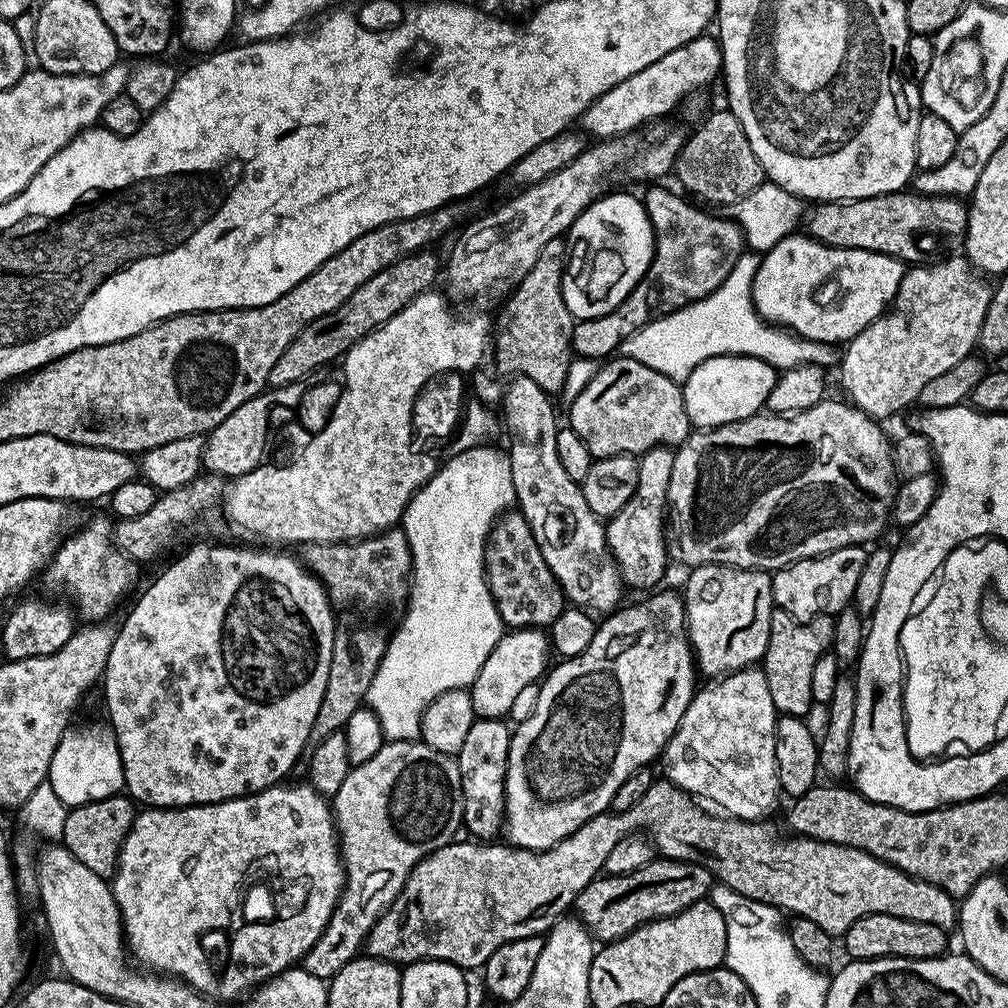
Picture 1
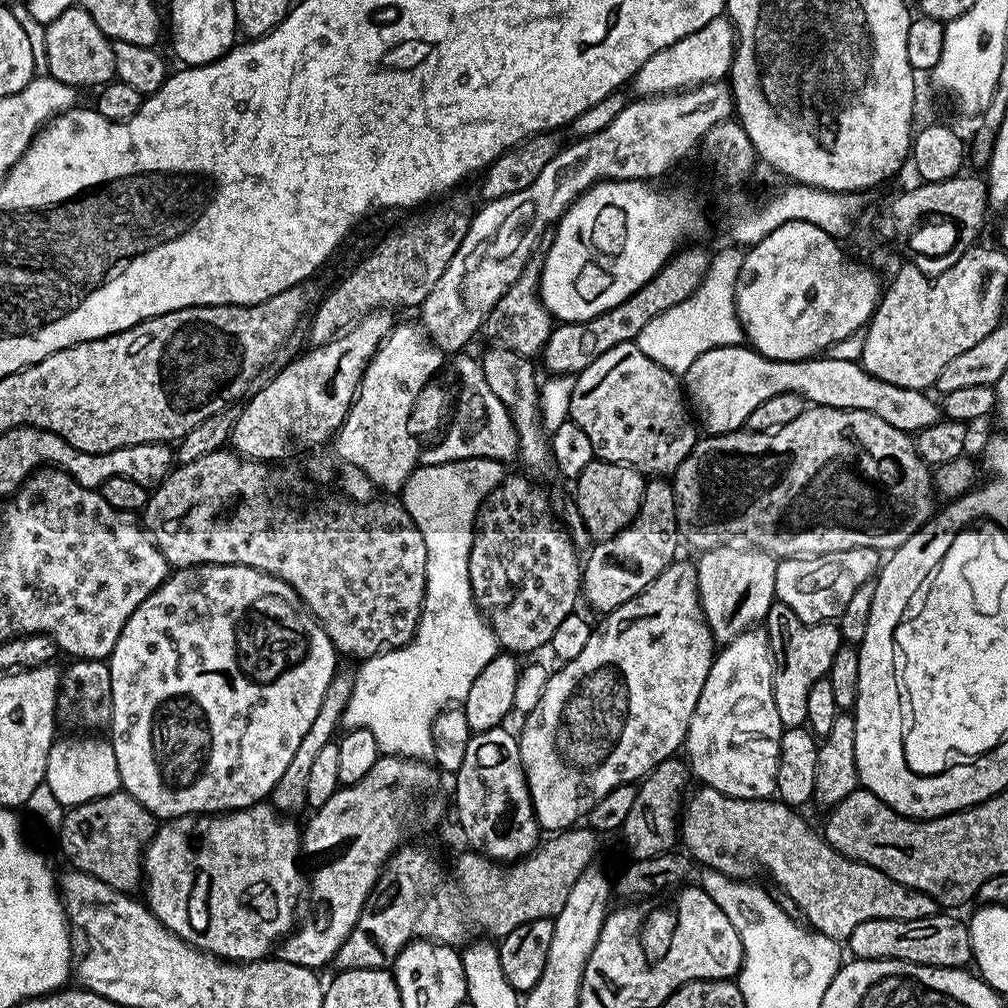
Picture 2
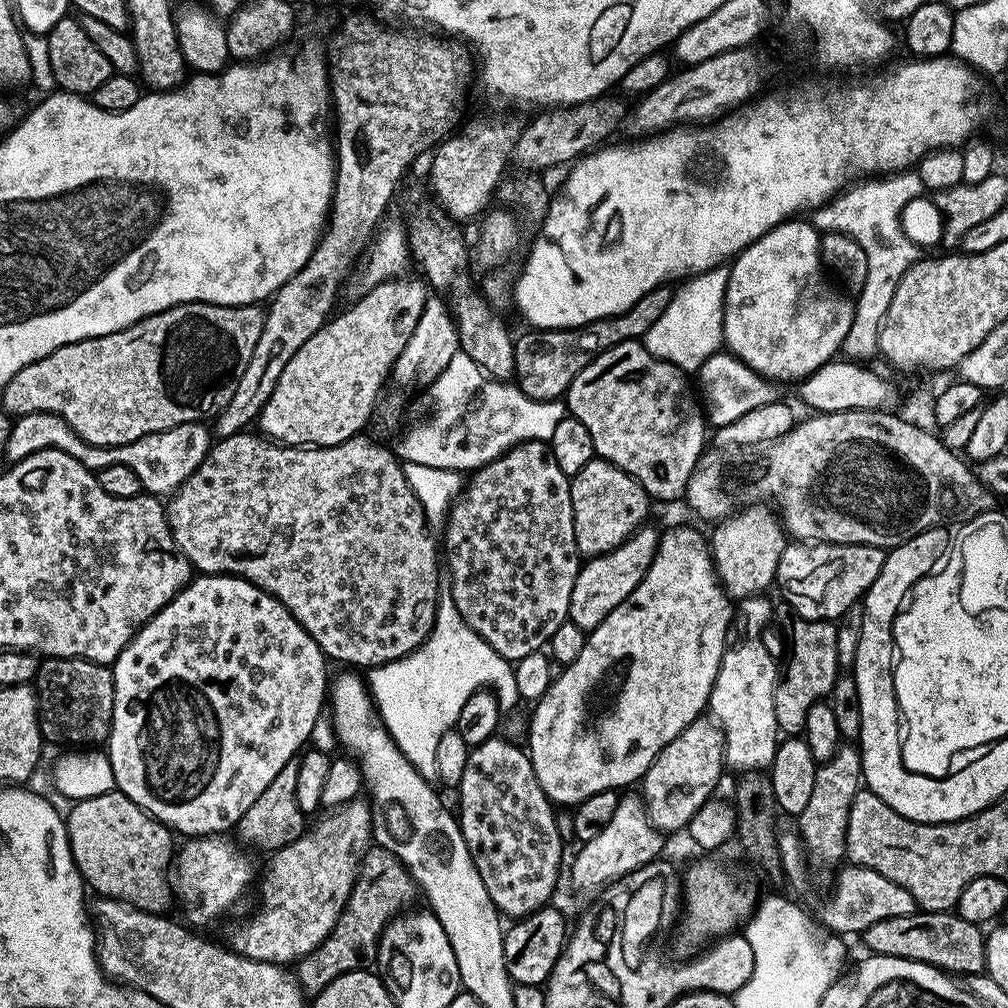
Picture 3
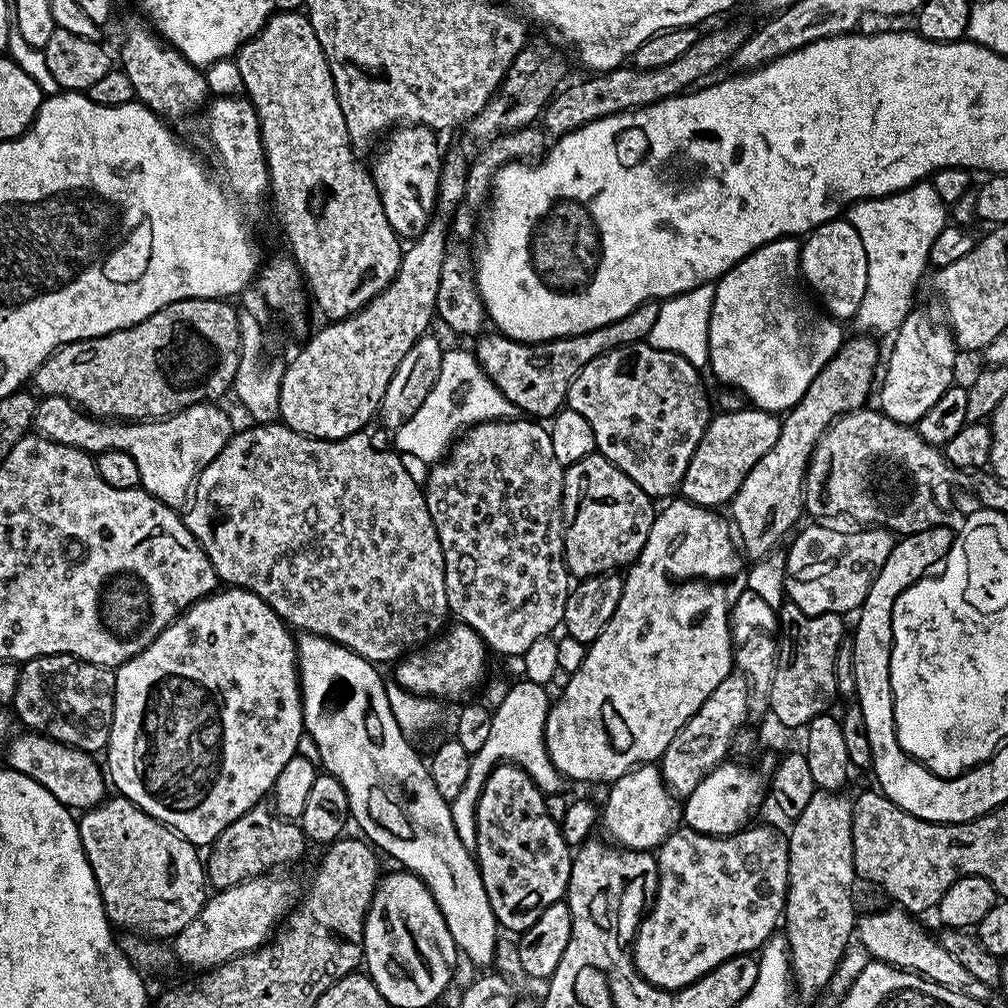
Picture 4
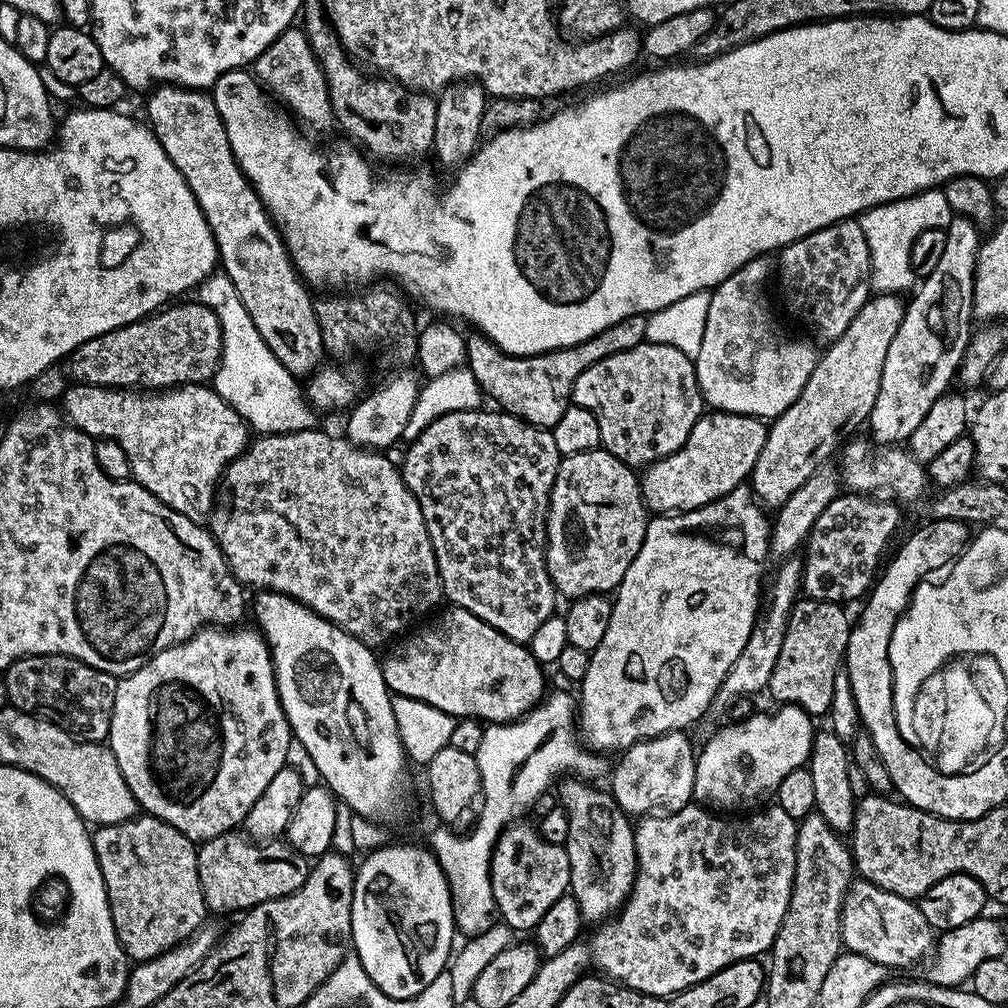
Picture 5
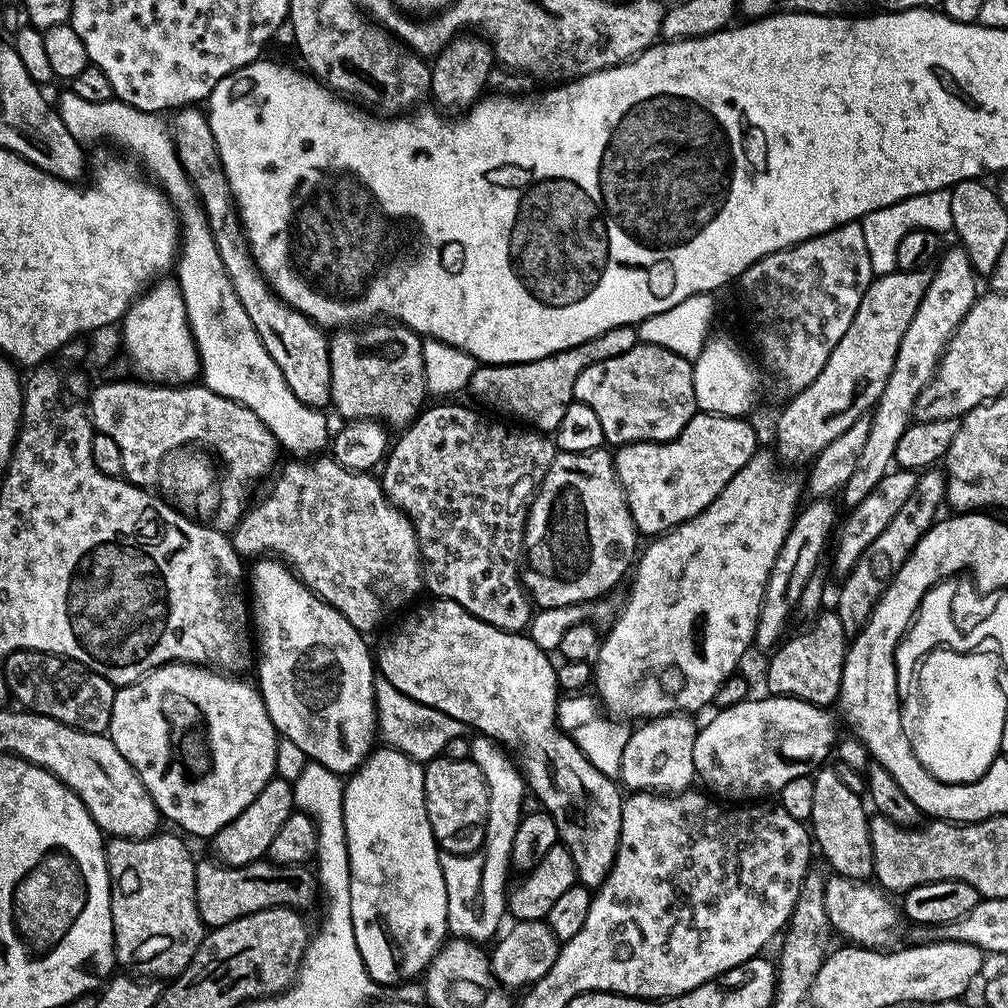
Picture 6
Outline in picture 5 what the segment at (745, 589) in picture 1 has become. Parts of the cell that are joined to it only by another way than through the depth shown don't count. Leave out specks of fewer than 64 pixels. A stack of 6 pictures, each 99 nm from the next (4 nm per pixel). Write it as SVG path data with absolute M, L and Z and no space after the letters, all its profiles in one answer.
M896 294L873 295L862 310L846 326L843 334L837 340L831 341L828 348L823 349L822 355L817 359L814 370L798 398L780 416L771 421L766 446L762 446L762 454L758 454L758 462L754 462L750 487L752 495L765 509L780 509L786 500L800 486L814 474L823 464L829 463L833 458L832 451L839 449L853 435L855 428L864 428L874 409L875 398L878 397L879 382L882 379L882 370L889 353L890 342L902 324L905 311L905 301Z

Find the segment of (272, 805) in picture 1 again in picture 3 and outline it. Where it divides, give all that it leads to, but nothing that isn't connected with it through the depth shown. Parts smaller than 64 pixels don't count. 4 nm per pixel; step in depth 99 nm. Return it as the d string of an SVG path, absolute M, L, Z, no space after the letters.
M224 834L197 836L185 839L181 848L179 845L174 860L174 896L178 908L180 904L184 911L183 919L193 929L204 930L207 924L226 915L243 898L252 880L252 860L247 856L249 853L242 850L235 839L228 839L232 838Z

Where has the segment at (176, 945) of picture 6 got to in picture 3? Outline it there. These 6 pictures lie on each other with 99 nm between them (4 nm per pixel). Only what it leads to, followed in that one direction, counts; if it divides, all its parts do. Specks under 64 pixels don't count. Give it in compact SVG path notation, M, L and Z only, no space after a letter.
M118 790L98 794L94 798L77 800L69 808L72 809L66 812L68 841L72 857L85 885L91 891L93 888L97 892L95 894L97 897L117 900L143 912L167 913L169 911L167 908L171 904L173 907L174 904L174 884L169 872L174 864L174 844L172 848L174 836L168 825L161 824Z

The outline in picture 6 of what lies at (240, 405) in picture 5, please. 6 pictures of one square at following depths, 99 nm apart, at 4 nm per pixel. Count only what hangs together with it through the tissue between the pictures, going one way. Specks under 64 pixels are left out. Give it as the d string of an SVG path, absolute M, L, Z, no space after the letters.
M64 90L58 103L58 111L66 130L70 130L73 138L81 142L88 140L113 140L124 148L129 148L137 161L144 160L149 168L151 179L162 189L165 196L176 210L176 215L182 229L182 243L178 248L178 263L174 268L174 276L180 285L180 293L186 306L188 324L192 328L192 336L196 340L196 349L200 355L200 376L203 387L208 388L214 394L222 394L258 414L262 422L274 434L276 443L285 453L296 458L312 458L323 453L330 444L330 432L328 436L328 420L325 413L319 408L311 408L298 400L286 386L286 378L282 378L282 370L278 370L278 362L266 354L266 346L262 346L262 338L258 338L258 330L246 314L246 306L238 298L234 286L230 282L230 274L226 266L222 266L222 258L218 254L216 239L212 237L212 231L208 225L208 218L196 195L196 189L192 187L192 180L184 173L184 167L176 157L176 146L172 142L170 124L163 115L154 112L143 112L129 104L123 104L121 100L113 99L110 102L98 102L91 104L83 98L78 98L70 90Z

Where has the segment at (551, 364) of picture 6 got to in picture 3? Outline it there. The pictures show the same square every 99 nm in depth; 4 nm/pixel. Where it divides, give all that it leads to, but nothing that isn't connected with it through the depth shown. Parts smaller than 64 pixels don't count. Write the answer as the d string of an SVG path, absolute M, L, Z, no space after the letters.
M609 318L603 322L589 324L582 328L546 328L527 330L515 337L514 366L516 367L515 383L530 399L559 400L567 393L570 382L594 357L601 352L619 344L621 321Z

